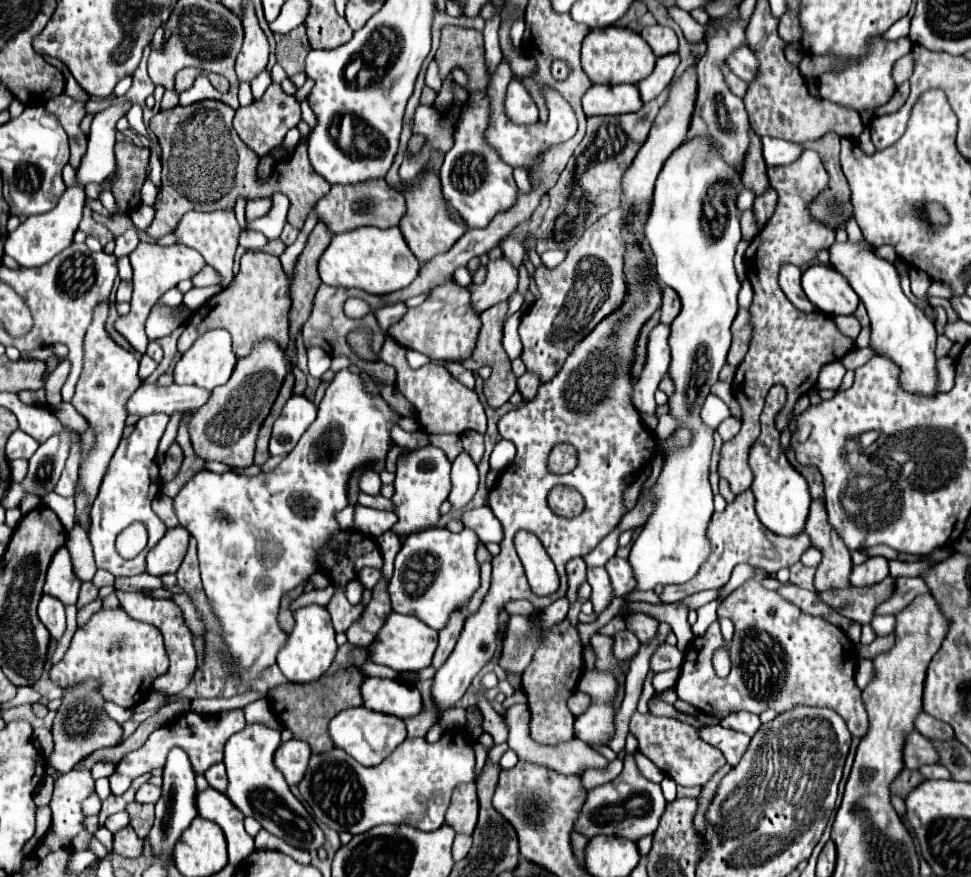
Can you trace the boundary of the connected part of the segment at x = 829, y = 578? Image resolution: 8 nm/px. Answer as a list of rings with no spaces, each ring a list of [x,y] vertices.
[[[821,500],[811,502],[805,534],[811,538],[811,546],[823,554],[815,572],[817,592],[823,592],[827,588],[847,588],[851,584],[849,574],[853,568],[851,554],[839,534],[827,524],[827,512]]]

